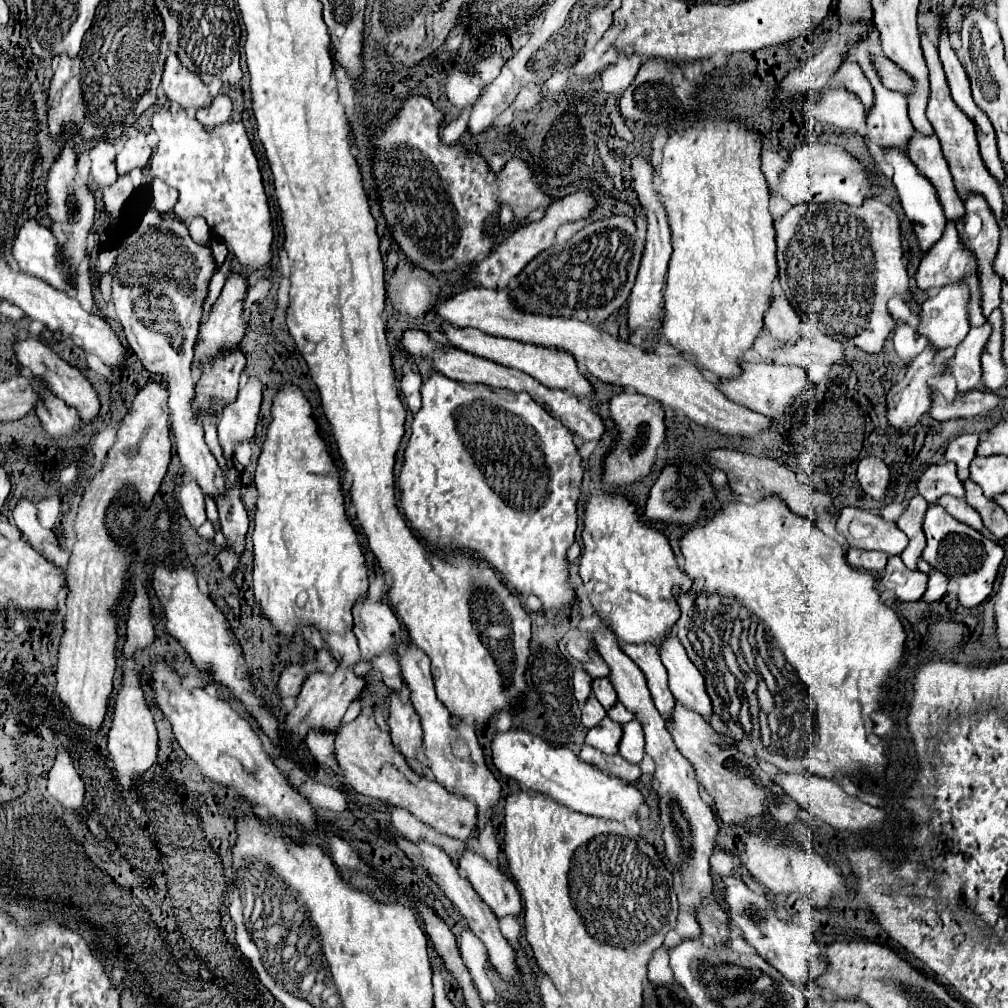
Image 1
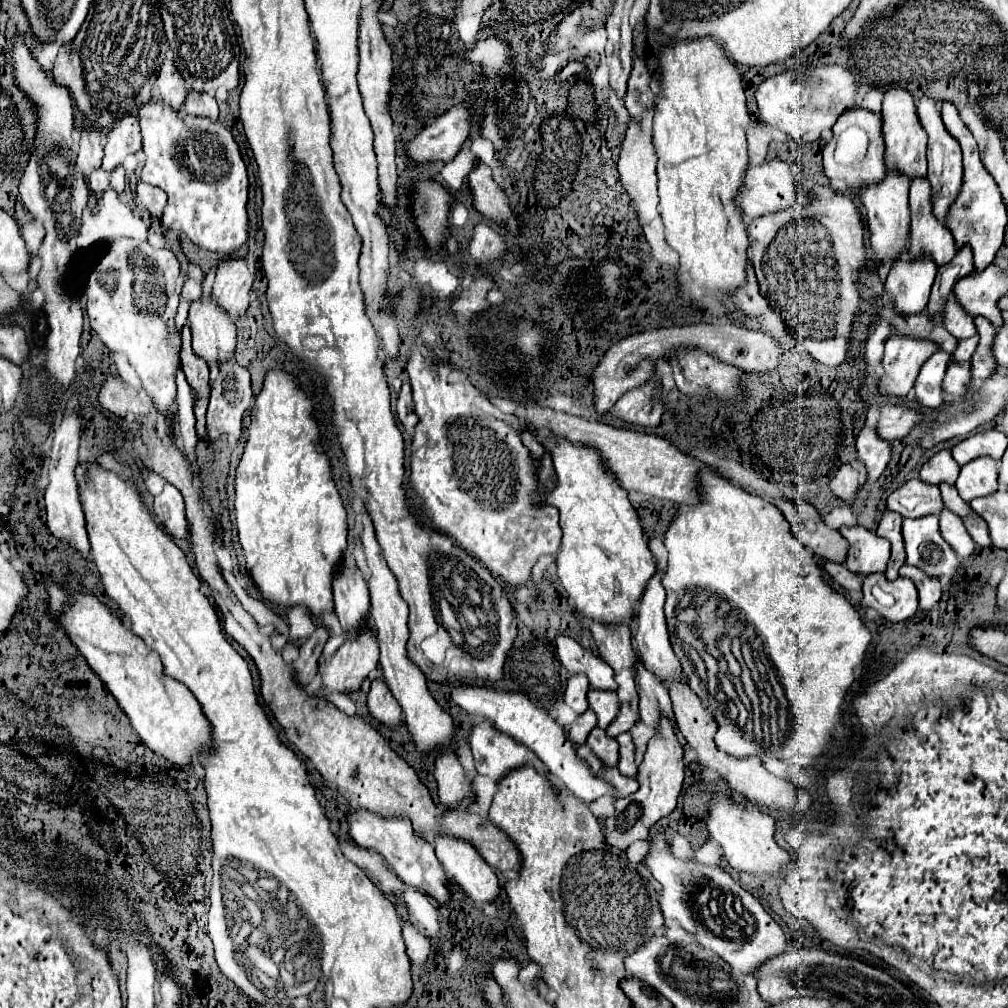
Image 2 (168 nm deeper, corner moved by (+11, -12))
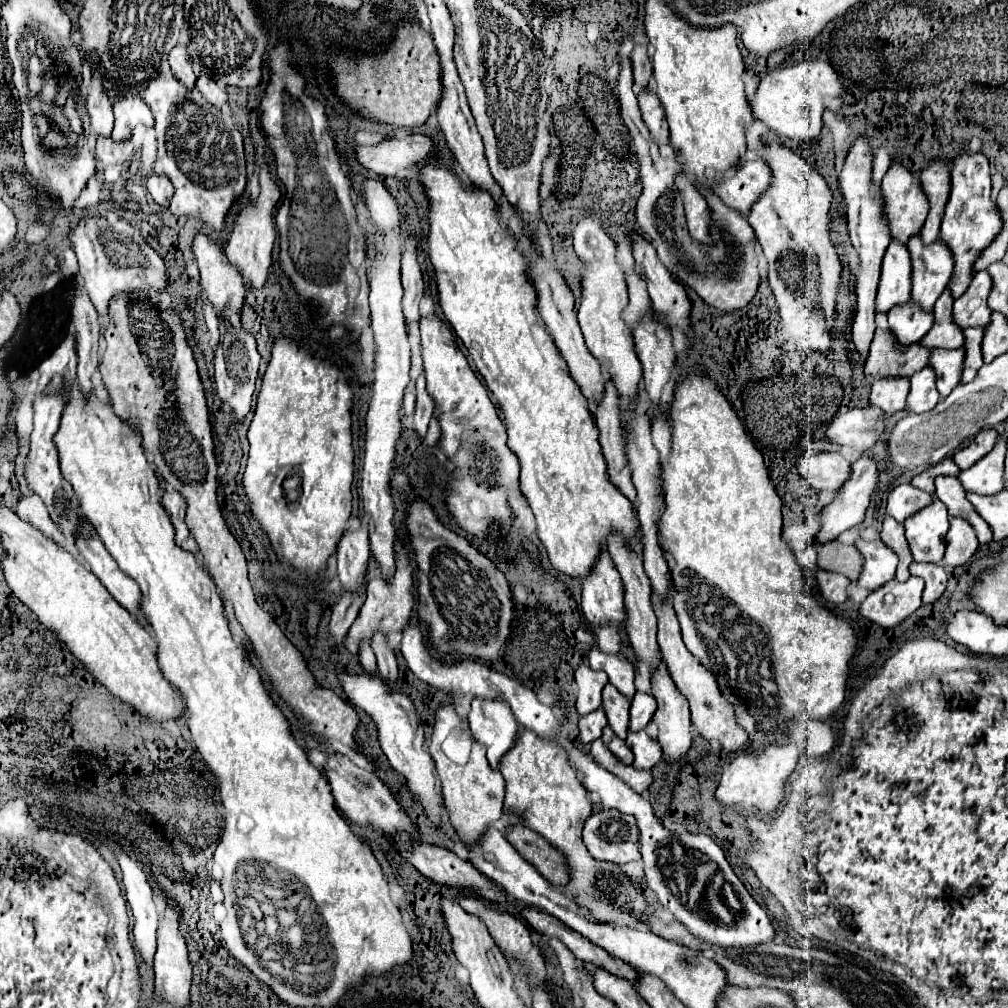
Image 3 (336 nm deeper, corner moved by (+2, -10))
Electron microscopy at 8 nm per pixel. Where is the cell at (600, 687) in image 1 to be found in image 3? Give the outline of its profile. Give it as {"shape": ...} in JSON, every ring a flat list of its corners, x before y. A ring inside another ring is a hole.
{"shape":[[610,684,602,690,602,708,608,716,610,728,616,732,618,738,626,738,628,734,628,716,630,716,630,702]]}

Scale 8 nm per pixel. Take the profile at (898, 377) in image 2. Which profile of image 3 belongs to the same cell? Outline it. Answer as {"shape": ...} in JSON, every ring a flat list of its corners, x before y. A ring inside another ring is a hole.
{"shape":[[894,376,894,378,874,378,870,402,880,406,884,414,894,414,906,408,906,398,910,392,910,378]]}

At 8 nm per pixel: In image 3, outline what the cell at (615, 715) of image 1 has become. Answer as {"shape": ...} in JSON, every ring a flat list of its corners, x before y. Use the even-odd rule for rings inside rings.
{"shape":[[636,692,632,698,632,708,630,708,630,732,644,730,646,724,652,720,654,712,656,712,654,696]]}

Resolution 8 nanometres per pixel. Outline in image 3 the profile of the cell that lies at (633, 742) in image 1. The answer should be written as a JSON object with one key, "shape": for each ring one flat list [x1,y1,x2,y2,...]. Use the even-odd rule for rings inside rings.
{"shape":[[644,730,628,734,626,744,634,754,634,766,638,770,652,770,662,760,662,748]]}

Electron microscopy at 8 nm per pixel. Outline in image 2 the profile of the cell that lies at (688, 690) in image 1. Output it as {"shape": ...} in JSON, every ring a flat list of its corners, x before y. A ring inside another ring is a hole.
{"shape":[[701,470,697,478,701,484,699,504,685,508,679,506,679,512,675,514,675,518,669,524,669,530,665,532,665,548,669,554,667,572,663,576,663,570,657,566,657,572,649,578,649,584,639,600,635,648,641,654,641,660,647,666,647,670,657,674,663,682,669,676,677,678,681,674,679,660,683,656,683,672,689,678,689,672,693,672,693,664,689,664,689,654,681,648,679,638,675,638,675,628,669,628,667,632,665,626,665,590,667,600,677,600,667,602,667,608,675,612,685,610,687,604,697,604,697,596,701,592,717,594,721,600,727,600,731,608,737,610,737,620,753,628,749,630,749,648,741,648,745,664,751,670,755,690,761,698,761,724,745,724,745,740,749,736,755,744,755,754,751,756,771,754,779,760,791,763,793,760,805,761,804,767,808,767,812,760,817,759,813,756,819,756,825,750,825,744,829,742,831,732,841,718,845,690,853,682,853,668,859,666,865,658,865,650,871,642,871,632,863,626,857,610,845,600,845,596,841,596,827,584,821,568,813,560,813,552,805,550,799,544,799,540,791,532,789,522,777,506,745,492,739,486,733,486,719,472]]}

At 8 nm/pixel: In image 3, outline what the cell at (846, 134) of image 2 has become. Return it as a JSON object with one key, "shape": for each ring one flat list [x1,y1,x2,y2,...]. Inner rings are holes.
{"shape":[[866,136,856,138,856,142,852,144,842,164,840,190,848,204,846,216,848,216,850,242,860,254,860,266,862,266,862,272,856,276,856,314,854,314,854,324,852,324,852,340,856,344,856,350,862,354,862,358,866,358,870,338,874,336,874,330,876,330,874,312,876,312,876,290,878,290,878,280,880,280,880,262,886,252,886,244,890,244,890,228,886,222,888,218,882,210,884,196,872,178,872,148]]}

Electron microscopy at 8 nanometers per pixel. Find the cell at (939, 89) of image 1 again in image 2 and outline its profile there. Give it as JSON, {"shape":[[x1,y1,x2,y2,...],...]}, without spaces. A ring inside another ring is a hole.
{"shape":[[921,98,919,108,917,108,917,116,921,120,921,126,925,128,929,140,927,140,927,180,931,182,933,188,933,216,937,216,937,220,945,220,949,206,955,202,959,190,961,190,961,182,963,182,963,168,961,168,961,148,957,144,957,140,953,140,953,136,949,136,949,132,945,132,945,124,941,120,941,112,937,110,935,102,931,98]]}

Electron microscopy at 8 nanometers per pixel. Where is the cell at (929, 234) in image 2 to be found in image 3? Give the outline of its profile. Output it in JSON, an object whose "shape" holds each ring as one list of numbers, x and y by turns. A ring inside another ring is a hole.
{"shape":[[920,232,908,240,912,258,912,300,922,308,932,308,954,272,954,256,944,240,924,244]]}

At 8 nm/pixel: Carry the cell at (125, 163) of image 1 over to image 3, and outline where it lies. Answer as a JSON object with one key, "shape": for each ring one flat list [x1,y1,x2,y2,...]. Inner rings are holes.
{"shape":[[124,92,116,98,120,98,120,100,114,102,114,118,116,118,114,130,112,130,114,142,126,142,138,124,144,124,148,128,154,126,152,112,138,94]]}

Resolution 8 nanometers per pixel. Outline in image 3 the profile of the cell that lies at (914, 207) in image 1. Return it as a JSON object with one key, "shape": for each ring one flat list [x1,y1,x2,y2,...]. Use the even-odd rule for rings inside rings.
{"shape":[[904,302,888,312,888,326,894,332,900,346,908,346,912,342,918,342,924,338,924,334,930,330,934,322,934,312,924,310,918,306,918,302]]}

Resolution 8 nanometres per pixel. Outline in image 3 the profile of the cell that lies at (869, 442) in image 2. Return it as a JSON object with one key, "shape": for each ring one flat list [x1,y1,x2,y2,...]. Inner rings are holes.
{"shape":[[862,454,852,464,852,478,842,486,842,490,834,496,834,500,822,510,822,514,820,514,820,530,812,538,812,544,814,542,828,542,828,540,840,536,844,530,862,524,864,514,866,514,868,504,870,504,870,496,872,496,876,486,878,486,878,464,876,464,876,460,872,456]]}

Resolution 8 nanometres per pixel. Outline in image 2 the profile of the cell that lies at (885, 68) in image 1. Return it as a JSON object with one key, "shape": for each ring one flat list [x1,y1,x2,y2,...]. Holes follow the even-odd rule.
{"shape":[[797,66,763,80,755,90,755,100,767,124,787,132,799,142,815,142,823,130,833,128,841,112,853,102,853,90,857,90,855,78,841,66]]}

